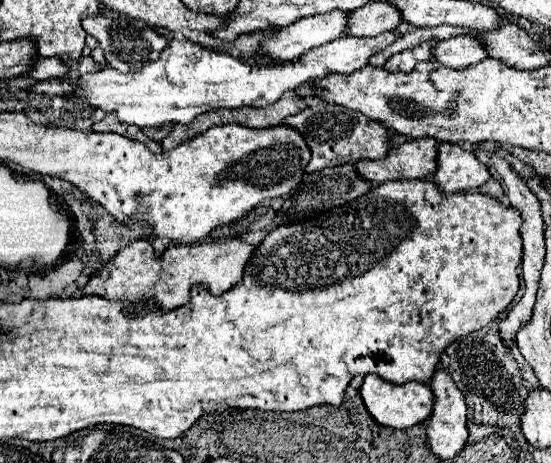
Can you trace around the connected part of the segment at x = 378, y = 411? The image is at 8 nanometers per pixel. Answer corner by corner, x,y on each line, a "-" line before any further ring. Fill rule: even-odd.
374,373
364,377
364,383
360,387
360,395
364,399
366,409
370,411
370,415
386,427
394,427
394,429
406,429
412,427
416,423
422,423
428,419
428,415
434,409
434,393
428,387
428,383
420,383
420,381
410,381
404,385
394,385

